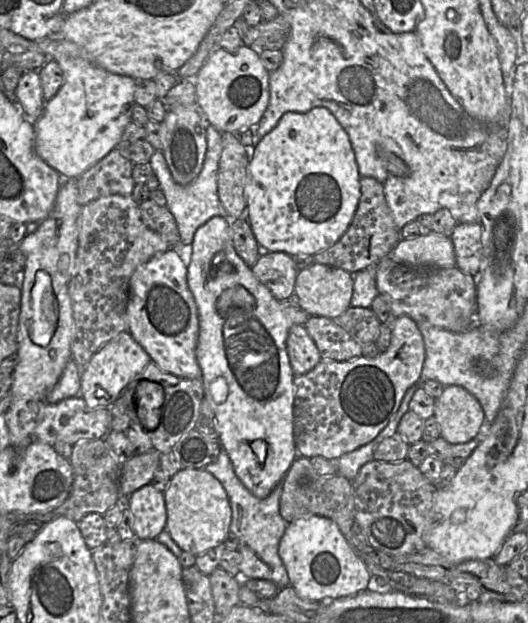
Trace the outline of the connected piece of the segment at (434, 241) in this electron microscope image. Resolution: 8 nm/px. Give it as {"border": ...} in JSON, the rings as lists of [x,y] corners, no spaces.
{"border":[[[421,229],[421,235],[413,239],[401,238],[388,256],[415,268],[444,269],[456,266],[451,238],[429,229]]]}

